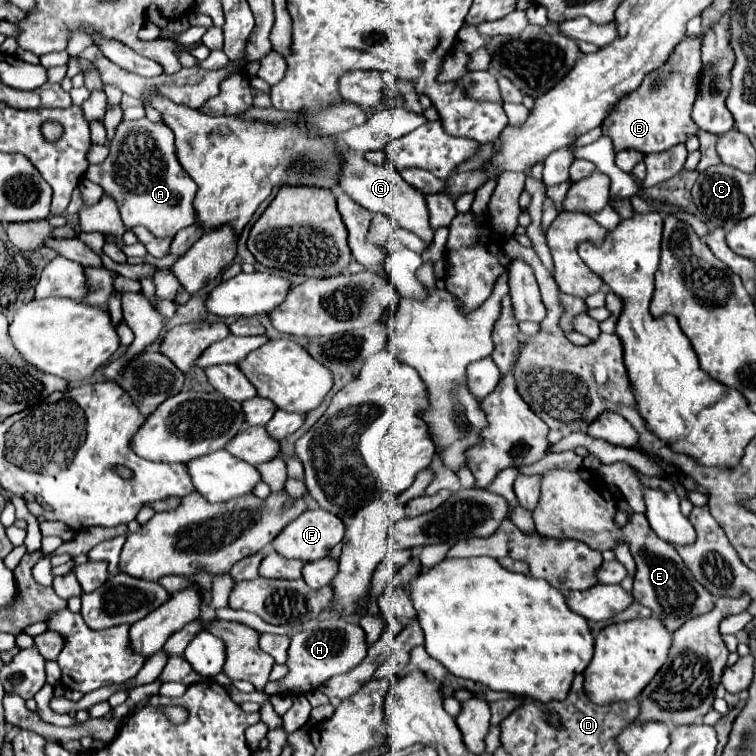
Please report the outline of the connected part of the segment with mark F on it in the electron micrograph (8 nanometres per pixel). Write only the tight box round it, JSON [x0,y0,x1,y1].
[271,507,345,561]

